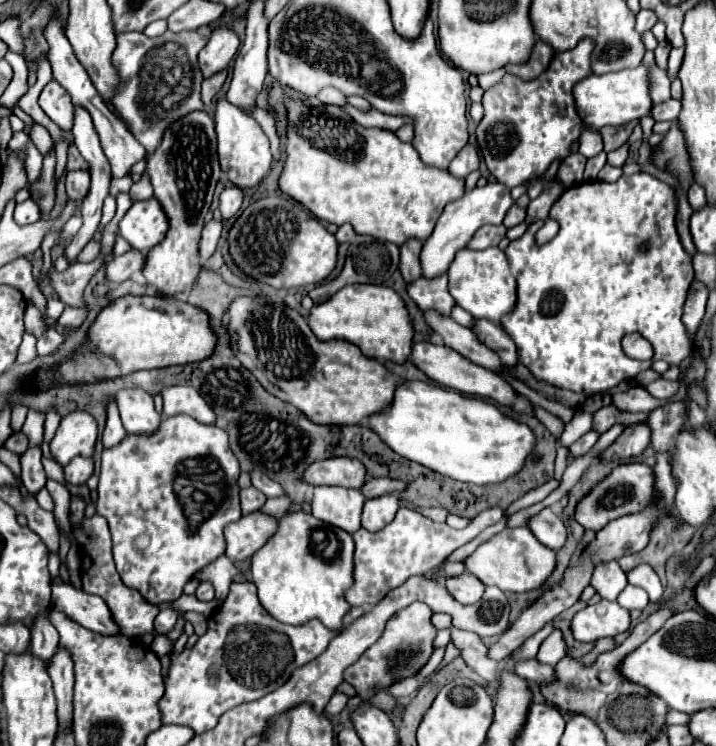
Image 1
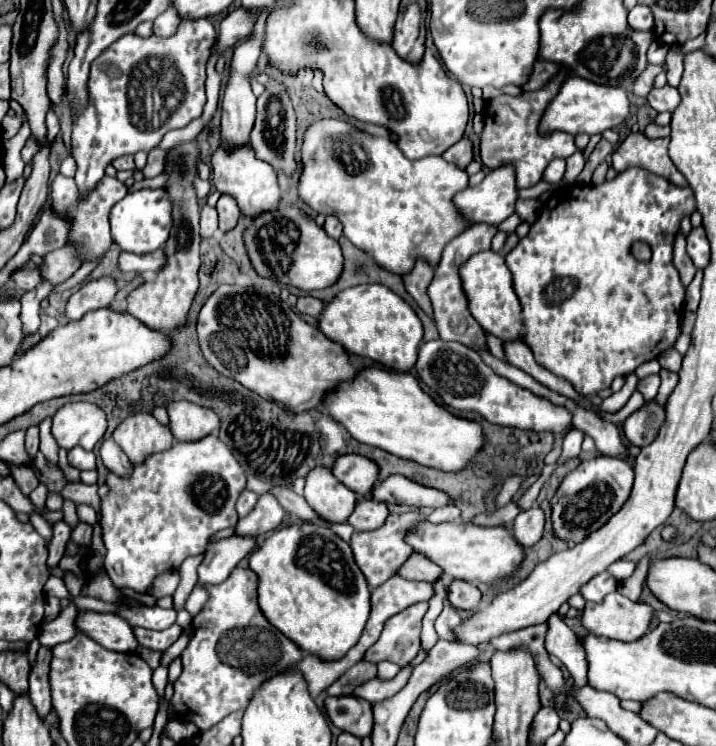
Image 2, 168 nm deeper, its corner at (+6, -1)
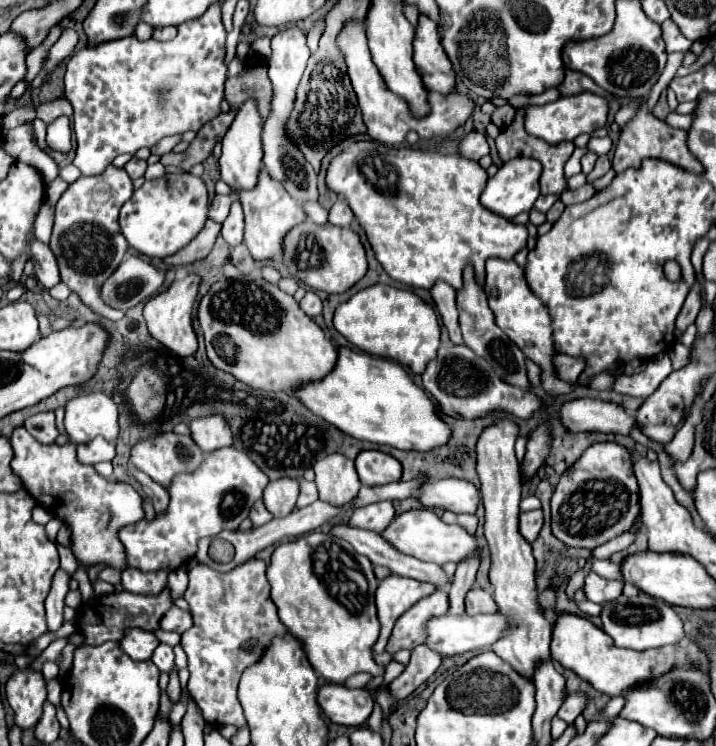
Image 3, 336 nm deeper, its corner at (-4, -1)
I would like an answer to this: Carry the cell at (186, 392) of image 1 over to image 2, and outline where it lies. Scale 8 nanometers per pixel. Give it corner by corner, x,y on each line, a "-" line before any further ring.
172,401
166,405
170,431
178,441
196,441
220,427
220,419
212,409
190,401

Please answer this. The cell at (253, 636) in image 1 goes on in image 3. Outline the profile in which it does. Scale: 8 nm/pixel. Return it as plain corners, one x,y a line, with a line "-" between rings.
252,557
228,573
198,563
188,571
188,577
190,583
184,599
194,615
194,625
182,633
182,649
188,657
190,671
188,691
198,703
206,723
214,727
230,723
242,729
246,727
246,719
236,695
242,671
260,659
270,637
284,635
284,625
270,599
266,563

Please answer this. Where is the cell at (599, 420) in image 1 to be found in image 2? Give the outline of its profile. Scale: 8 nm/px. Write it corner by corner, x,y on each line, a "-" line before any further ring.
518,339
514,341
504,341
504,355
506,355
506,361
514,367
520,367
522,371
526,371
528,375
532,375
534,379
538,379
540,383
544,383
546,387
552,387
554,391
560,391
562,395
568,395
570,399
582,403
586,401
586,397
580,397
576,395
576,389
566,381
566,379
558,379
556,375
552,375
550,371
544,371
544,367
536,365
534,357
532,357
532,351

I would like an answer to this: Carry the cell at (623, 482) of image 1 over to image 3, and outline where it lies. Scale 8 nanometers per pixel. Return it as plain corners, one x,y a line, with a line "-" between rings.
594,443
568,467
550,501
552,533
568,547
594,549
626,533
640,515
640,491
632,471
632,455
620,443

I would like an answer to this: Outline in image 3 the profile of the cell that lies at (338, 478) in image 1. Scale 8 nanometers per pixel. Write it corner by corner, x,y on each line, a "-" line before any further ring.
360,451
356,457
356,471
362,485
370,487
400,481
402,477
400,461
382,451

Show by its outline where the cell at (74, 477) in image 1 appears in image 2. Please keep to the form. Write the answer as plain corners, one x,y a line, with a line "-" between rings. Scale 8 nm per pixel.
74,447
68,451
68,463
80,471
96,467
96,455
92,451
84,451
82,447

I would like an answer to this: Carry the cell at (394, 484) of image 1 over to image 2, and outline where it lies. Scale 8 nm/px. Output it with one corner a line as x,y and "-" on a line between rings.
390,475
384,481
378,481
372,487
372,497
384,503
398,503
398,505
410,505
410,507
432,507
432,509
452,503
452,499
444,491
418,485
406,479
404,475

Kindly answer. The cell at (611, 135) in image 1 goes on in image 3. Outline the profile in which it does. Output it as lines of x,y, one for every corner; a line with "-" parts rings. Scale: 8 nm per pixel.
600,155
600,157
598,157
598,161
596,161
594,171
588,175
588,181
600,179
602,175
606,175
606,173
608,173
608,169
610,169
610,159
608,159
608,155

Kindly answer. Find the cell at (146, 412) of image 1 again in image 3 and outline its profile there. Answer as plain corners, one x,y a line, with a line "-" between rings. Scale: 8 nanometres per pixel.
160,433
154,435
138,445
134,445
132,449
132,465
136,469
140,469
142,473
146,473
152,481
156,481
158,485
162,485
164,489
168,489
172,485
172,479
180,473
192,473
200,467
200,463
204,461
206,453
192,441
190,435
176,435
176,433

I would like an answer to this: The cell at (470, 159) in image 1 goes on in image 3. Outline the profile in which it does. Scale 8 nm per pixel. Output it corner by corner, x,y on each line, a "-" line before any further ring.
472,131
464,137
464,141
460,143
460,155
462,157
468,157
472,161
478,161
480,157
488,155
490,153
490,145
486,141
486,135
484,133
478,133
478,131

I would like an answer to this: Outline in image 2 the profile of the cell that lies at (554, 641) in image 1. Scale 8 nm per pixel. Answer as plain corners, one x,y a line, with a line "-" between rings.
556,613
548,619
548,633
544,645
550,655
558,657
568,667
576,685
586,683
586,673
588,673
586,649
574,635
574,631

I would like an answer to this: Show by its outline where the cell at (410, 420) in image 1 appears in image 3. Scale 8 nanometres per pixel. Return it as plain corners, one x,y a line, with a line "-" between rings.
338,347
334,369
322,379
298,385
296,399
314,415
326,419
346,435
396,449
430,451
450,439
450,427
438,417
428,395
394,361

